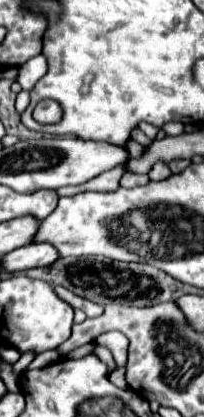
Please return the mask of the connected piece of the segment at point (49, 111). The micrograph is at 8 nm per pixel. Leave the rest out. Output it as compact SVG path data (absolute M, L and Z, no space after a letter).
M42 100L34 108L34 120L38 120L40 124L56 124L58 120L62 120L60 104L56 100Z

